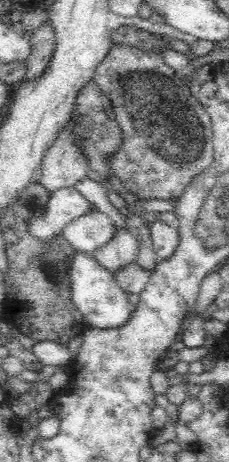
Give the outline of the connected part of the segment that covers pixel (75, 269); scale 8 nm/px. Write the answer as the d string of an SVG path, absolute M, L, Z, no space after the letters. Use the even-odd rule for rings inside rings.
M76 250L69 257L68 269L72 302L81 314L84 325L100 329L120 328L129 320L133 310L129 295L118 286L114 274L100 266L96 258L87 257Z

